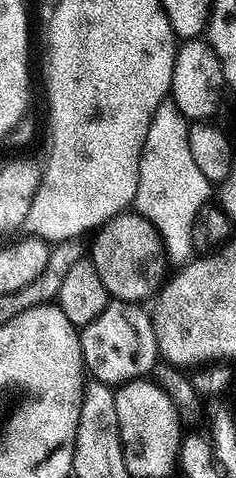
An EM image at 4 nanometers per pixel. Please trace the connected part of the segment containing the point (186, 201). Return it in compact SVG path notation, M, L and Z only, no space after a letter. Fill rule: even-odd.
M171 99L164 100L156 107L156 115L148 127L148 139L140 155L138 168L138 186L132 198L133 208L144 219L148 219L162 236L166 246L166 255L171 262L185 263L191 260L192 223L196 215L211 200L212 182L204 179L200 167L192 159L192 150L188 147L190 125L184 114Z

